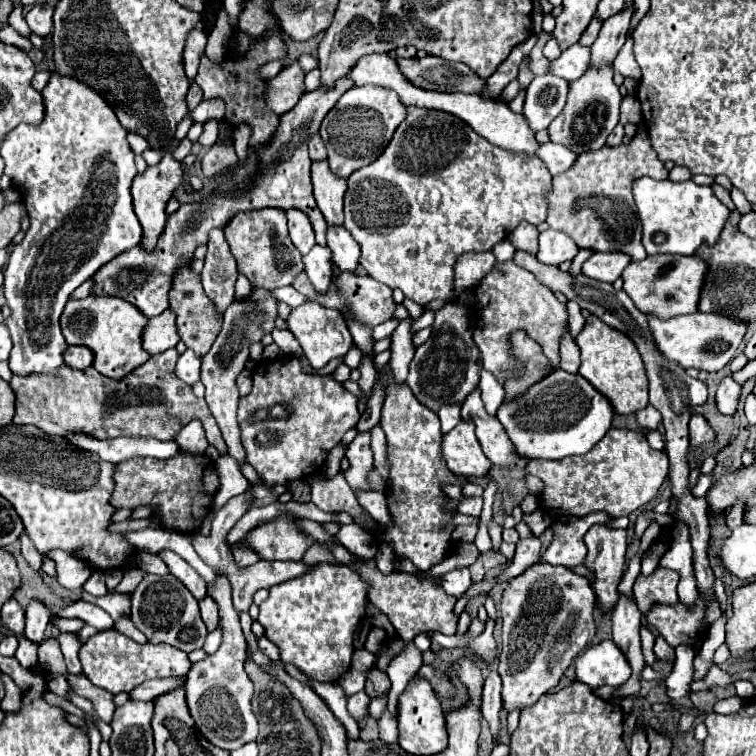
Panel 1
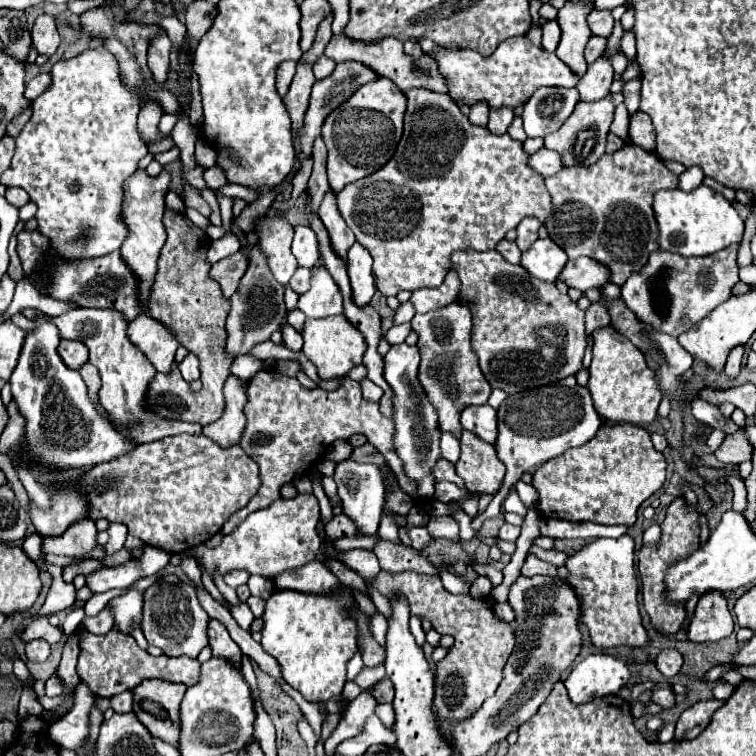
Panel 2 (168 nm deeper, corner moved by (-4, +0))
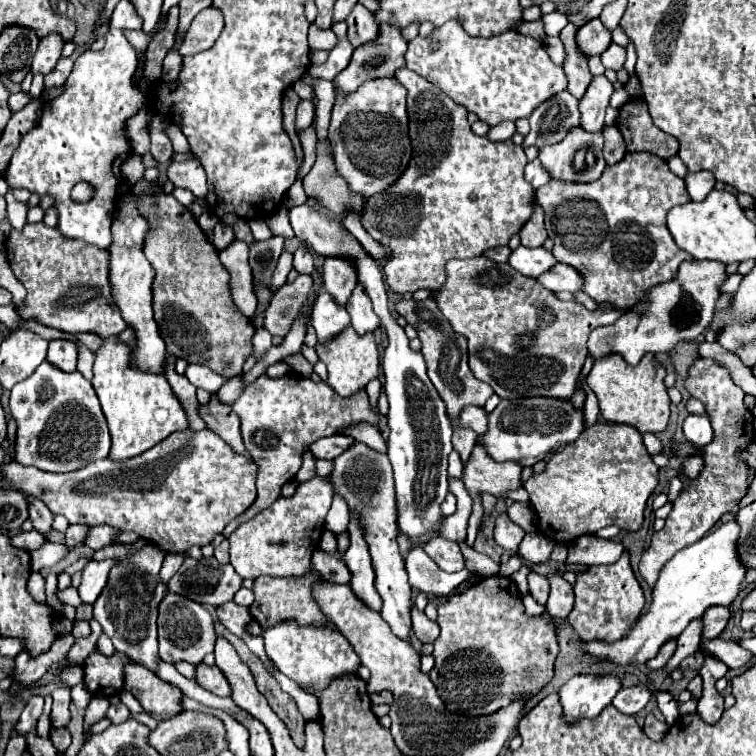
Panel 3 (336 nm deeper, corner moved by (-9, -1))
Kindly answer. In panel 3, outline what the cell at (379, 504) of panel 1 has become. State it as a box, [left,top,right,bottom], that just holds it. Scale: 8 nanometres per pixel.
[423,537,465,573]

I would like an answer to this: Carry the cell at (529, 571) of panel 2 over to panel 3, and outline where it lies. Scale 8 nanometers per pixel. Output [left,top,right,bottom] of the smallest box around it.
[545,573,575,619]

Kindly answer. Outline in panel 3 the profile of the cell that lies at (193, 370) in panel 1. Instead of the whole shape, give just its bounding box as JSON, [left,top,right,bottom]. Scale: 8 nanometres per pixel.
[185,365,227,393]

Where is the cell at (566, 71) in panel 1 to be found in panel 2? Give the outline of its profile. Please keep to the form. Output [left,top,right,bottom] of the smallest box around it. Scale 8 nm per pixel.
[404,36,578,110]

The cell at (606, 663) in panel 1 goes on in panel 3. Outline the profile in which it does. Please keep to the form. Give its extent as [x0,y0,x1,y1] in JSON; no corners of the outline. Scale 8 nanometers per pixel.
[559,675,621,721]

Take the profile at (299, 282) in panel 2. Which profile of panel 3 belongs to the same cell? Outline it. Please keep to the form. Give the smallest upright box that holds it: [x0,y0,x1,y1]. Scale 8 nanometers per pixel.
[265,275,311,337]

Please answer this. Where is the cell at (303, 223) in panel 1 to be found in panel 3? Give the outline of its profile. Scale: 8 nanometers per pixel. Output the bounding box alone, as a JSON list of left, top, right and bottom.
[293,247,313,273]

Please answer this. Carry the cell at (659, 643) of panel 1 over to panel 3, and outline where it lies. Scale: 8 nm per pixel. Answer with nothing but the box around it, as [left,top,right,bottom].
[569,549,645,643]

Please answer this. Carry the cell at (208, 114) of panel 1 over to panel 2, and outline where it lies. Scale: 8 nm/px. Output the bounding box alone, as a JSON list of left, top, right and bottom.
[158,114,178,138]

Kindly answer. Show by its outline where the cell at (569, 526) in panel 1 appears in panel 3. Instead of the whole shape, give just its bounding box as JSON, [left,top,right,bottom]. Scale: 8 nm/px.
[519,533,555,563]

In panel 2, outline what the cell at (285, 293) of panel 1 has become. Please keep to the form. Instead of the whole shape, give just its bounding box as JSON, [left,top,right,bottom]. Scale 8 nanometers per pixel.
[298,268,344,318]

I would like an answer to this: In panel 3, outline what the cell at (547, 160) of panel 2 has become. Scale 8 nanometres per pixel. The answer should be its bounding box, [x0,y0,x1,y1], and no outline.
[525,159,551,189]

